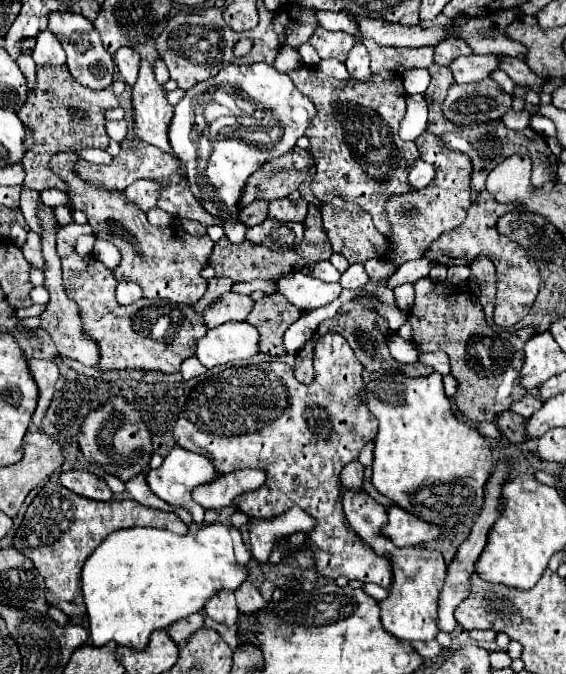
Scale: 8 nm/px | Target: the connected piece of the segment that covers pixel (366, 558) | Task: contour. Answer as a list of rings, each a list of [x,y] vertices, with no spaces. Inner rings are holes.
[[[326,333],[326,335],[322,335],[322,339],[318,339],[316,345],[314,345],[314,373],[316,373],[316,377],[314,377],[314,381],[312,381],[310,385],[300,383],[300,381],[294,377],[292,367],[288,367],[286,363],[278,363],[278,361],[274,361],[274,363],[254,363],[254,365],[242,365],[242,367],[228,367],[228,369],[224,369],[224,371],[212,373],[212,375],[208,375],[204,381],[200,381],[200,383],[192,389],[190,397],[186,399],[186,405],[184,405],[184,409],[182,409],[182,413],[180,413],[178,421],[176,421],[174,439],[176,439],[176,443],[178,443],[180,447],[184,447],[184,449],[190,449],[190,451],[196,451],[196,453],[202,451],[208,459],[212,459],[212,463],[216,465],[216,469],[218,469],[220,473],[230,473],[230,471],[234,471],[234,469],[246,469],[246,467],[264,469],[264,471],[268,473],[266,483],[264,483],[258,491],[254,491],[254,493],[244,493],[244,495],[240,495],[240,497],[234,501],[236,509],[240,509],[240,511],[244,511],[244,513],[248,513],[248,515],[252,515],[252,517],[260,517],[260,519],[276,517],[276,515],[280,515],[280,513],[284,513],[284,511],[288,511],[290,507],[296,507],[296,505],[298,505],[302,511],[310,513],[310,515],[316,519],[316,527],[314,527],[312,533],[308,533],[308,541],[310,541],[308,547],[310,547],[312,553],[314,553],[314,561],[316,561],[318,573],[320,573],[322,577],[326,577],[326,579],[338,579],[340,575],[344,575],[344,577],[348,577],[348,579],[360,579],[360,581],[364,581],[364,583],[376,583],[376,585],[380,585],[380,587],[384,587],[384,589],[390,589],[390,583],[392,583],[392,567],[390,567],[390,561],[388,561],[388,559],[382,559],[380,555],[376,555],[374,549],[368,547],[368,543],[362,543],[362,539],[350,529],[350,525],[348,525],[348,521],[346,521],[346,517],[344,517],[344,511],[342,511],[340,471],[342,471],[342,467],[344,467],[346,463],[358,459],[360,449],[362,449],[368,441],[372,441],[372,439],[376,437],[376,431],[378,431],[378,421],[376,421],[376,417],[366,409],[366,405],[364,405],[364,403],[360,401],[360,397],[358,397],[358,391],[364,387],[364,381],[362,381],[362,365],[358,363],[358,359],[354,357],[350,345],[346,343],[346,339],[344,339],[342,335],[338,335],[338,333]]]

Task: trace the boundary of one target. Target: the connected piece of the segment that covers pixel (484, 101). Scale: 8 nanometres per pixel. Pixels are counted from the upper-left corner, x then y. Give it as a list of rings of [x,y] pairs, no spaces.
[[[494,79],[470,85],[454,83],[444,101],[444,117],[458,125],[472,121],[482,123],[502,119],[510,105],[512,97]]]

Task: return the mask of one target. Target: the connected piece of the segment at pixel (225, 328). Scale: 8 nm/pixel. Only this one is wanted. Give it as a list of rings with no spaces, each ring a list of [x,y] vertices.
[[[224,323],[222,327],[210,329],[198,341],[196,357],[206,369],[212,369],[236,359],[258,355],[258,341],[258,329],[250,323]]]

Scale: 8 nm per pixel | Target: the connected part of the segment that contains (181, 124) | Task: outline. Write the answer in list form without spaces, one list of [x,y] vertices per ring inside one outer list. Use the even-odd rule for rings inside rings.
[[[254,63],[254,65],[242,65],[242,67],[228,65],[220,69],[218,75],[190,87],[186,95],[174,107],[174,119],[170,123],[170,133],[168,133],[172,149],[186,163],[190,189],[194,197],[200,201],[200,205],[214,217],[224,215],[222,229],[224,229],[224,235],[232,243],[242,243],[248,231],[248,227],[238,221],[238,215],[240,215],[238,199],[242,197],[246,179],[262,163],[276,159],[278,155],[284,155],[286,151],[292,151],[296,141],[304,135],[304,131],[312,123],[314,115],[316,115],[314,103],[306,95],[302,95],[302,91],[294,87],[292,79],[286,73],[280,73],[272,65],[266,65],[266,63]],[[276,125],[282,127],[282,135],[278,137],[278,141],[270,141],[270,131]]]

